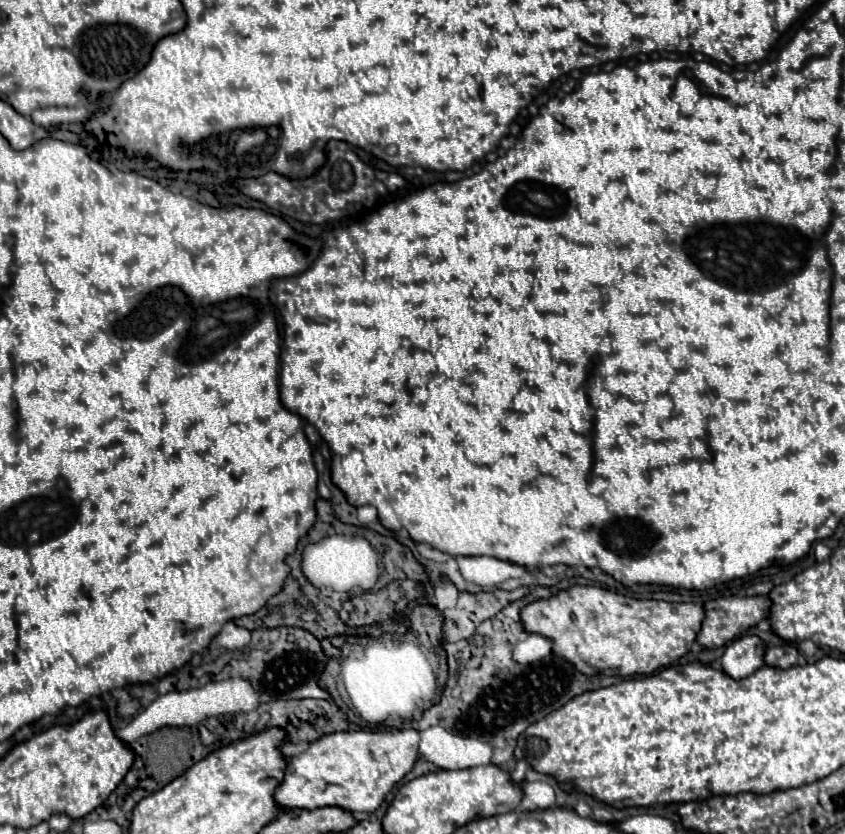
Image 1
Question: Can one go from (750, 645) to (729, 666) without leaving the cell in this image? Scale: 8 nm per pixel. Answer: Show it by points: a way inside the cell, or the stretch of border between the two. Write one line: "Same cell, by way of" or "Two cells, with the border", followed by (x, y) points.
Same cell, by way of (745, 664)

